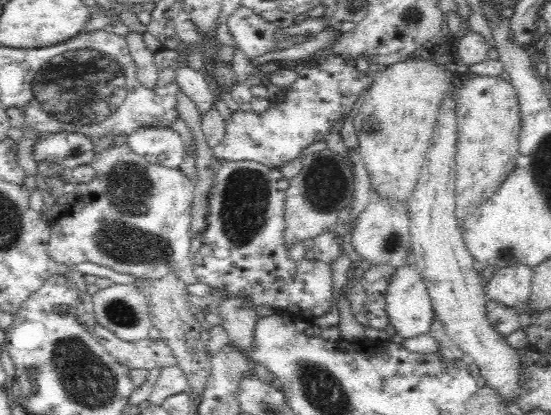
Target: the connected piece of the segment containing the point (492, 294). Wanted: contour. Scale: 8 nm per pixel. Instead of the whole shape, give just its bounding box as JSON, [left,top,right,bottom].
[484,265,533,308]

